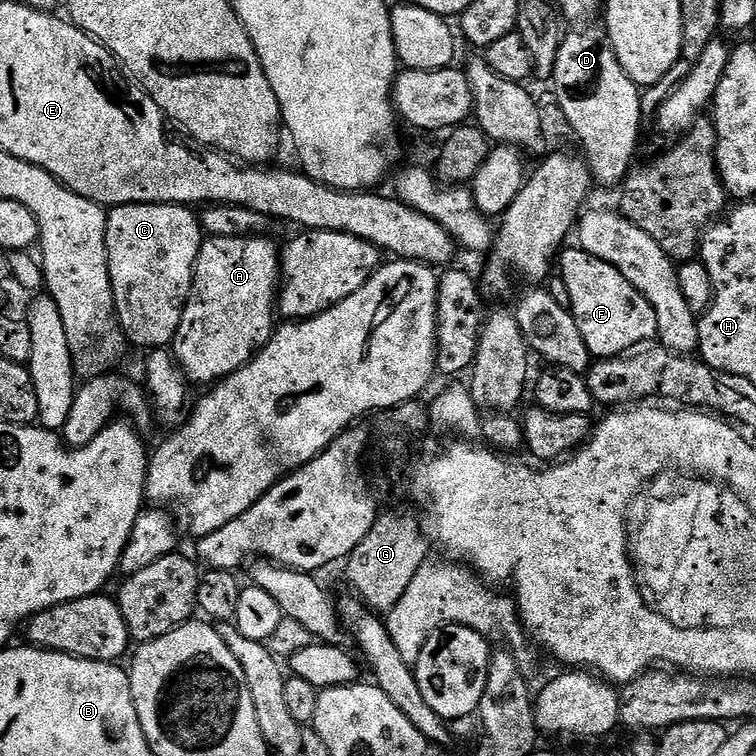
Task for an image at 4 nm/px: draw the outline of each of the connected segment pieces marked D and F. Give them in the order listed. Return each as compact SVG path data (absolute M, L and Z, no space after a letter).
M576 26L565 35L550 83L556 87L556 100L565 122L585 148L593 181L597 185L619 185L633 167L632 159L640 144L640 123L646 120L640 101L642 89L622 70L607 27L592 27L596 26Z
M568 246L559 253L558 275L566 282L566 290L570 290L570 311L593 358L623 356L657 339L658 318L654 318L650 302L614 266L594 258L579 246Z

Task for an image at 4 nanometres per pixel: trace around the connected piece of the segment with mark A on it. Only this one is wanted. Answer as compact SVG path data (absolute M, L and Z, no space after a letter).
M267 235L259 236L235 236L234 238L218 238L217 236L208 236L204 244L200 247L200 253L194 266L192 275L192 289L188 295L188 301L182 314L182 322L178 322L178 334L174 334L170 345L170 351L176 357L176 363L180 365L185 381L193 385L204 384L203 386L212 386L224 379L224 377L234 374L240 368L245 368L257 354L267 346L269 338L278 327L278 285L280 283L280 257L281 249L276 248L276 244Z

